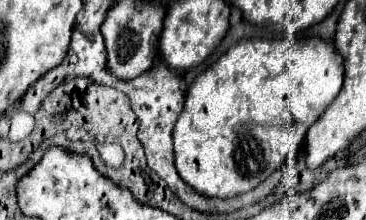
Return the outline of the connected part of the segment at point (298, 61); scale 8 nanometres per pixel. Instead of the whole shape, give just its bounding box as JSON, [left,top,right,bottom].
[172,36,344,198]

